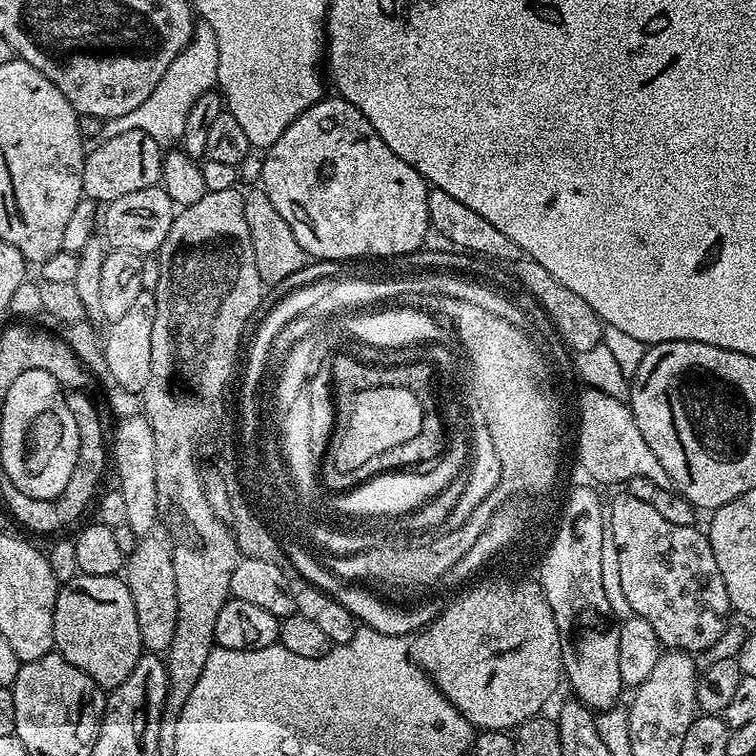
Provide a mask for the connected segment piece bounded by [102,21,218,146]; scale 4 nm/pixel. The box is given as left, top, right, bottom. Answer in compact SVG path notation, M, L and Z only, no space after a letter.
M199 21L193 27L191 42L166 68L166 73L159 80L158 86L151 92L150 98L146 98L141 106L130 110L129 113L104 120L102 138L110 141L111 138L116 138L118 134L124 134L129 130L142 130L144 133L150 134L162 146L177 143L184 135L190 107L198 97L211 91L217 85L217 72L218 42L214 38L214 30L211 30L208 23Z

